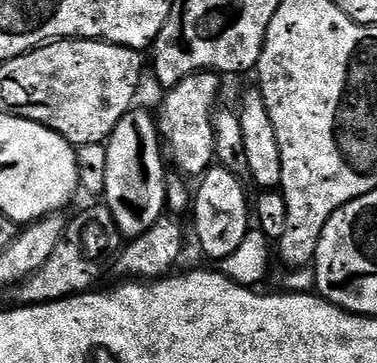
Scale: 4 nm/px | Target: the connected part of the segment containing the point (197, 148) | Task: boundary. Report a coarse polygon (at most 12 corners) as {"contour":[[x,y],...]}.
{"contour":[[219,74],[167,88],[158,130],[181,176],[213,166]]}

